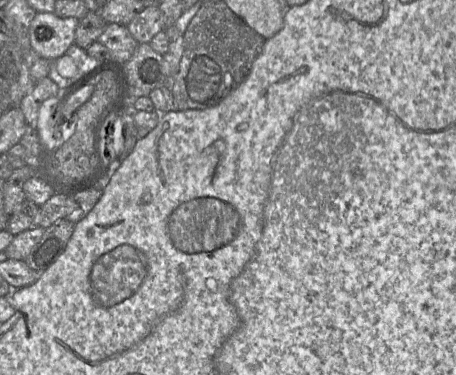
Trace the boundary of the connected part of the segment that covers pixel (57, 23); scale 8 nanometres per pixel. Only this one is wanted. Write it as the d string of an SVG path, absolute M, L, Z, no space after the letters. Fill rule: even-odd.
M54 12L37 13L29 27L32 50L39 56L54 61L62 56L75 41L77 18L60 18Z

